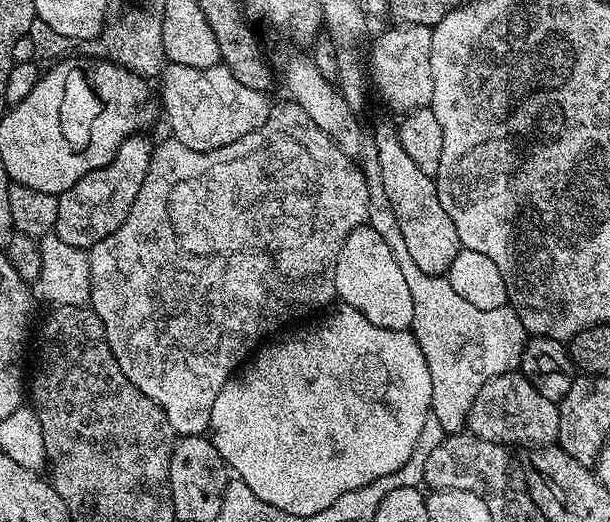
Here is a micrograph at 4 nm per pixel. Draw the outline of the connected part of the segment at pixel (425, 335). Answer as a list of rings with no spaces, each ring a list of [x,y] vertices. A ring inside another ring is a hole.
[[[399,250],[399,254],[393,254],[393,260],[397,260],[401,273],[405,275],[405,284],[409,284],[409,293],[413,296],[410,332],[415,335],[421,353],[425,356],[429,380],[433,380],[430,414],[437,416],[444,435],[460,433],[466,427],[473,400],[477,400],[477,392],[481,392],[481,388],[485,388],[489,380],[519,370],[519,361],[529,337],[527,329],[523,327],[517,312],[512,310],[510,305],[506,304],[492,311],[477,308],[457,294],[447,276],[421,272],[421,268],[417,268],[417,263],[409,256],[409,250]]]

